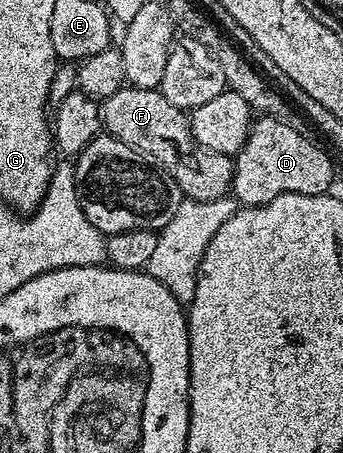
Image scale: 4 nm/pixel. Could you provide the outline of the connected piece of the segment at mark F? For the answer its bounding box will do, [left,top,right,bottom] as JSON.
[102,88,235,200]

